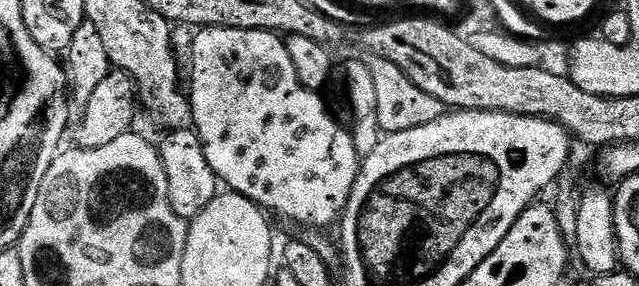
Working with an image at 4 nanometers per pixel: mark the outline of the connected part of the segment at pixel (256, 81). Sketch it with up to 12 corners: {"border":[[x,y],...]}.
{"border":[[201,28],[192,121],[217,181],[330,229],[355,138],[277,33]]}

